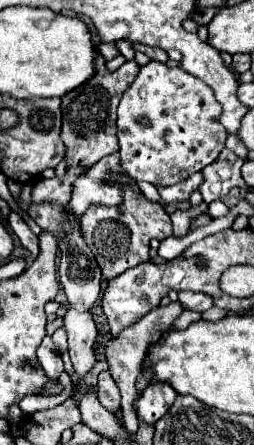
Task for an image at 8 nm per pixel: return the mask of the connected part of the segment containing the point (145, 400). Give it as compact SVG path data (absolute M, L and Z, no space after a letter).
M151 382L143 390L143 396L137 400L139 418L147 424L155 424L171 408L175 396L177 396L175 390L171 386L167 386L167 382L163 382L163 384Z

